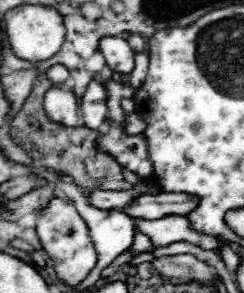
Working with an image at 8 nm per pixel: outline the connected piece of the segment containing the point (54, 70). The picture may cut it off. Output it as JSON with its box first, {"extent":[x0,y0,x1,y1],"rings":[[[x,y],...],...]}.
{"extent":[47,66,69,84],"rings":[[[51,66],[47,70],[47,78],[53,82],[53,84],[63,84],[67,78],[69,78],[69,70],[65,70],[65,66]]]}

